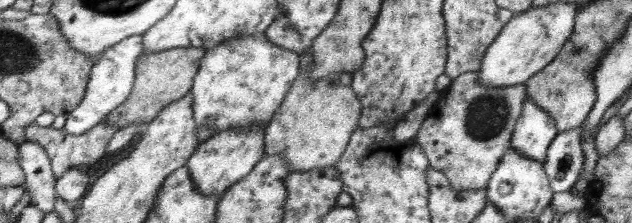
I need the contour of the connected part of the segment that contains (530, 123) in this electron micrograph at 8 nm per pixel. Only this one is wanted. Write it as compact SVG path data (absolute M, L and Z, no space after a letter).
M526 97L510 139L510 147L529 159L545 163L547 148L558 134L555 124L548 113Z

